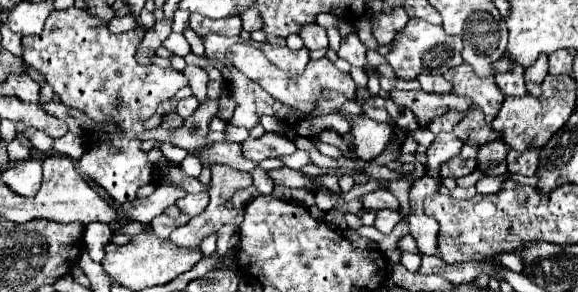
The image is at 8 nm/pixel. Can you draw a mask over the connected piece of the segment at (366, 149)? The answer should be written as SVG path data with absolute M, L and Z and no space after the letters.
M364 114L362 116L348 116L348 118L352 122L350 134L354 136L352 146L358 154L358 158L364 162L374 160L384 150L386 142L390 142L392 126L368 120Z

